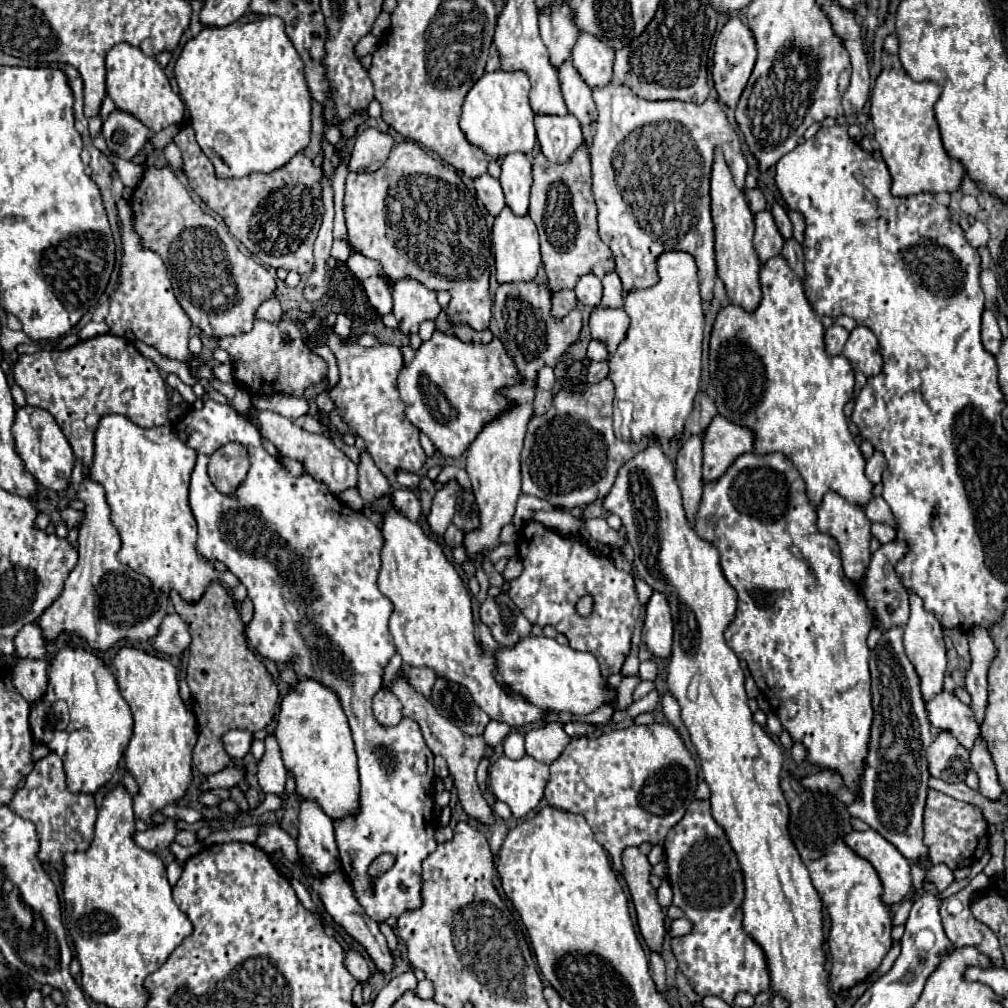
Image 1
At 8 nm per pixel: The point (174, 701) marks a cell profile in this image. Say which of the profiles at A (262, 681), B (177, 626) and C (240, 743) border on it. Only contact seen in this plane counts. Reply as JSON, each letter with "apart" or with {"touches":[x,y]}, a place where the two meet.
{"A":{"touches":[196,739]},"B":{"touches":[163,656]},"C":"apart"}

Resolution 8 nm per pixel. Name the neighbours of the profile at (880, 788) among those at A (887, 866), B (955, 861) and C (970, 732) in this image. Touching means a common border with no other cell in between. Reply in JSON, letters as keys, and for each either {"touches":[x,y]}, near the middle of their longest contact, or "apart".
{"A":{"touches":[891,844]},"B":{"touches":[923,828]},"C":{"touches":[927,714]}}

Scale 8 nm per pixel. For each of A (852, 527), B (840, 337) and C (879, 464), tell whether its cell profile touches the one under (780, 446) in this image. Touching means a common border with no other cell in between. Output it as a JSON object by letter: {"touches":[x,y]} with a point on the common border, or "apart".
{"A":{"touches":[842,498]},"B":{"touches":[824,347]},"C":{"touches":[866,475]}}

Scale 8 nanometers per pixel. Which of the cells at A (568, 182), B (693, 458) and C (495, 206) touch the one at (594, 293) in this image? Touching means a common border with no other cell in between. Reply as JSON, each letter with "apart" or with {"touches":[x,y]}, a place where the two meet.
{"A":{"touches":[586,274]},"B":"apart","C":"apart"}

